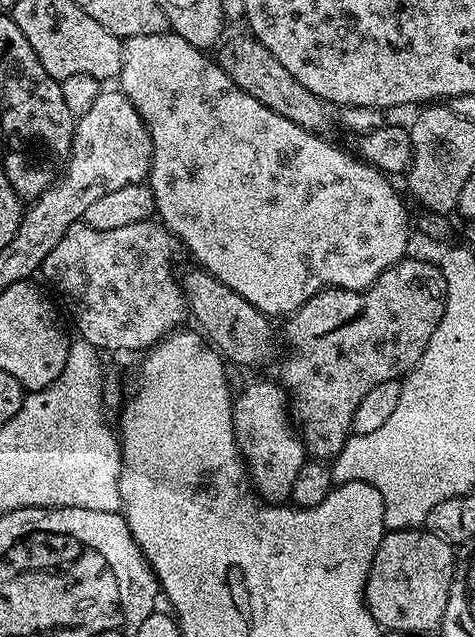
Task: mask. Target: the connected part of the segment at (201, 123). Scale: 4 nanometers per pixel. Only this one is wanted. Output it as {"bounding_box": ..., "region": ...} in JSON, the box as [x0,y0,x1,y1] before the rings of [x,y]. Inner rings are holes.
{"bounding_box":[117,31,413,318],"region":[[[170,31],[148,36],[129,38],[123,46],[123,70],[117,77],[118,87],[133,102],[133,106],[147,123],[151,135],[151,175],[149,187],[155,199],[155,211],[164,228],[180,245],[191,251],[194,263],[199,268],[210,272],[225,286],[233,289],[245,302],[249,302],[257,310],[261,310],[269,318],[286,318],[295,312],[309,298],[326,288],[344,288],[345,290],[363,291],[381,275],[389,266],[408,255],[407,239],[413,234],[412,225],[407,225],[407,208],[401,197],[395,193],[390,179],[378,168],[363,163],[350,151],[342,152],[334,148],[323,136],[303,129],[296,122],[275,113],[267,105],[263,105],[254,96],[247,93],[233,82],[232,78],[221,70],[219,64],[211,60],[202,48],[195,48],[185,38],[176,36]]]}

